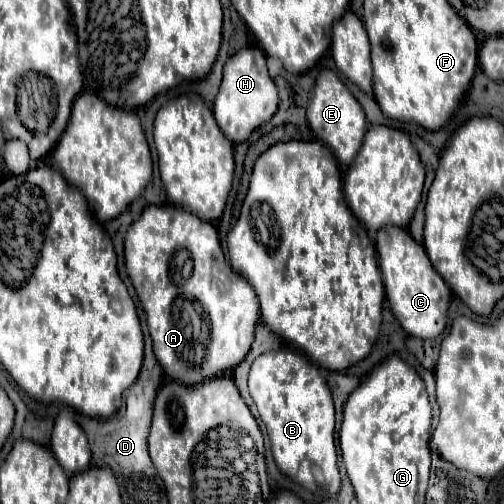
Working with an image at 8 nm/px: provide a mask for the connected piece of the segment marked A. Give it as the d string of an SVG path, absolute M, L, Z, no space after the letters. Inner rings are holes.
M167 205L167 207L147 207L141 217L131 225L131 229L127 231L127 237L125 237L125 267L127 267L127 275L135 287L135 293L143 305L143 311L147 315L147 327L149 327L149 333L151 333L151 339L153 339L153 351L155 351L155 357L159 361L159 365L163 367L163 373L165 377L169 377L171 381L179 381L187 387L193 387L193 385L199 385L203 381L209 381L209 379L215 379L215 377L221 377L225 371L231 371L233 367L237 367L243 357L249 353L251 345L253 345L253 333L255 333L255 327L259 323L259 303L257 303L257 295L253 291L253 287L247 283L247 279L243 279L241 275L235 275L231 271L231 265L225 261L223 257L223 251L221 251L221 243L219 243L219 237L217 237L217 231L211 223L203 223L197 215L191 215L189 211L183 211L179 207L173 207L173 205ZM195 303L199 305L199 317L191 317L191 313L197 313L195 309Z

